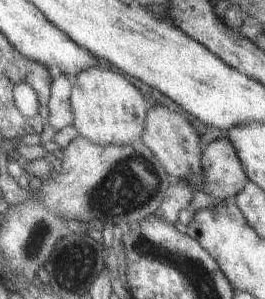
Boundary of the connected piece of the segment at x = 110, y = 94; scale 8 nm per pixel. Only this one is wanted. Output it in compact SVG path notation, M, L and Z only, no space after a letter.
M92 66L82 70L71 90L72 128L92 144L132 144L146 126L146 115L152 103L141 90L114 68Z

